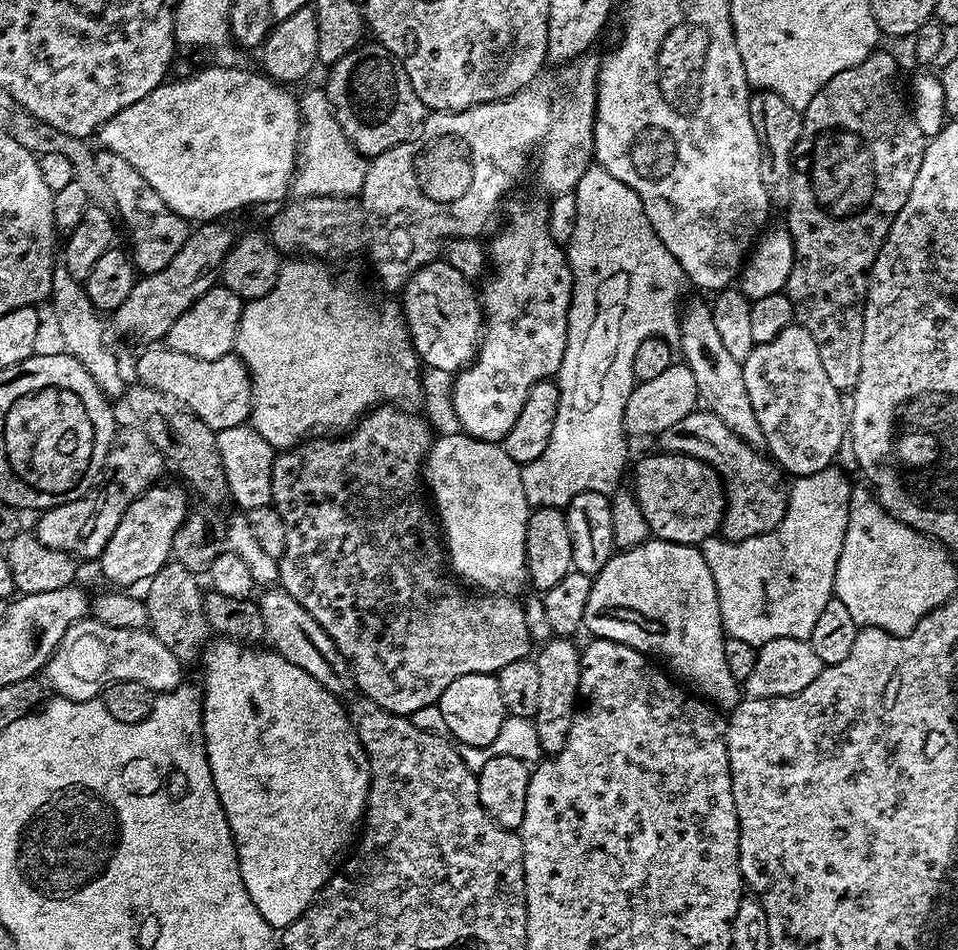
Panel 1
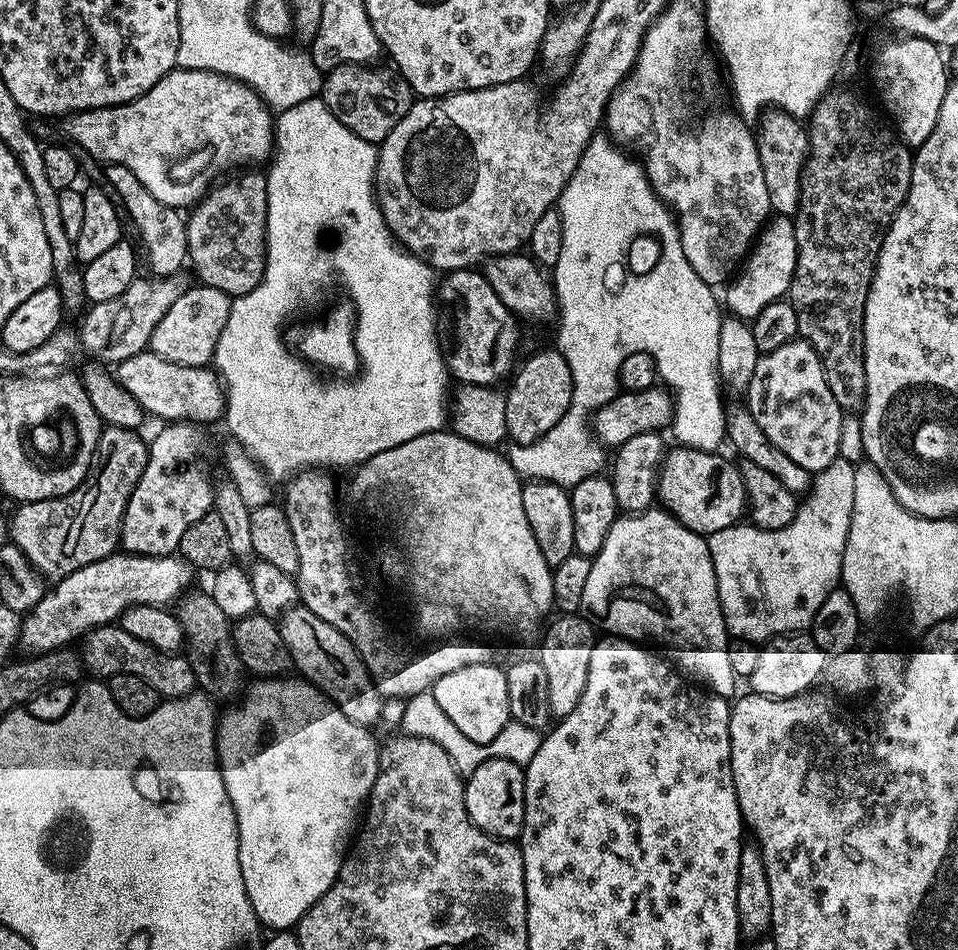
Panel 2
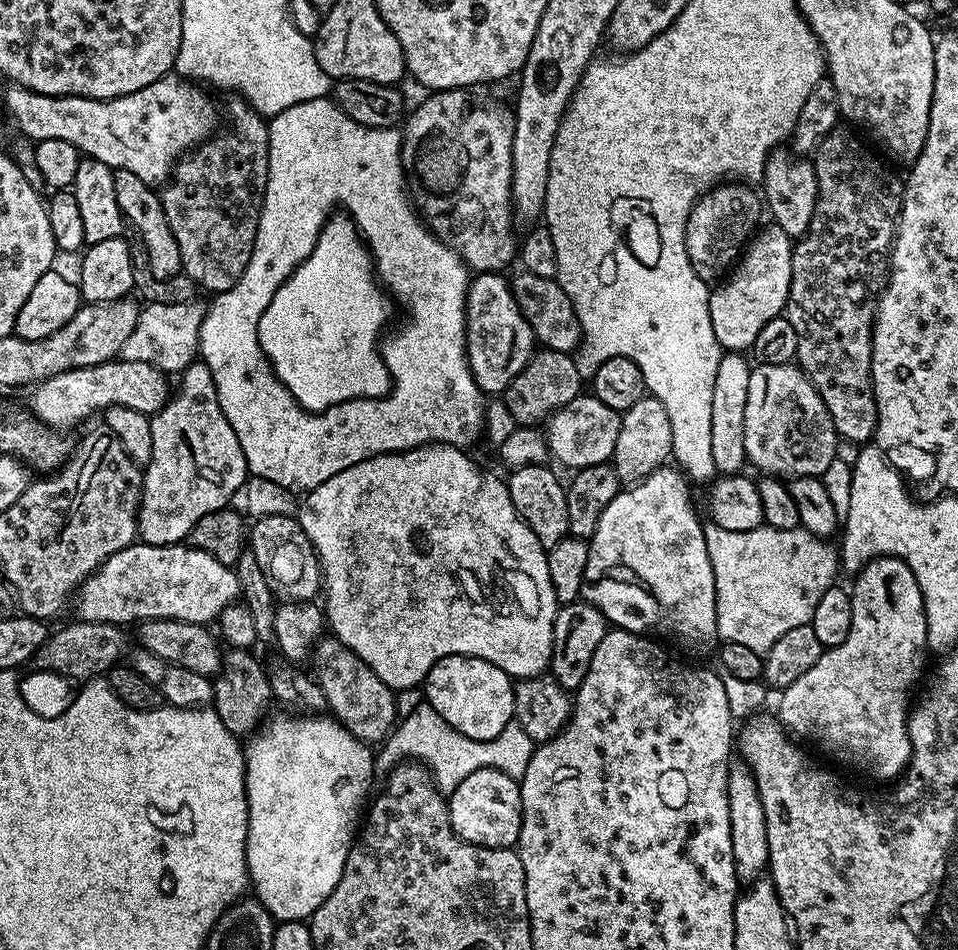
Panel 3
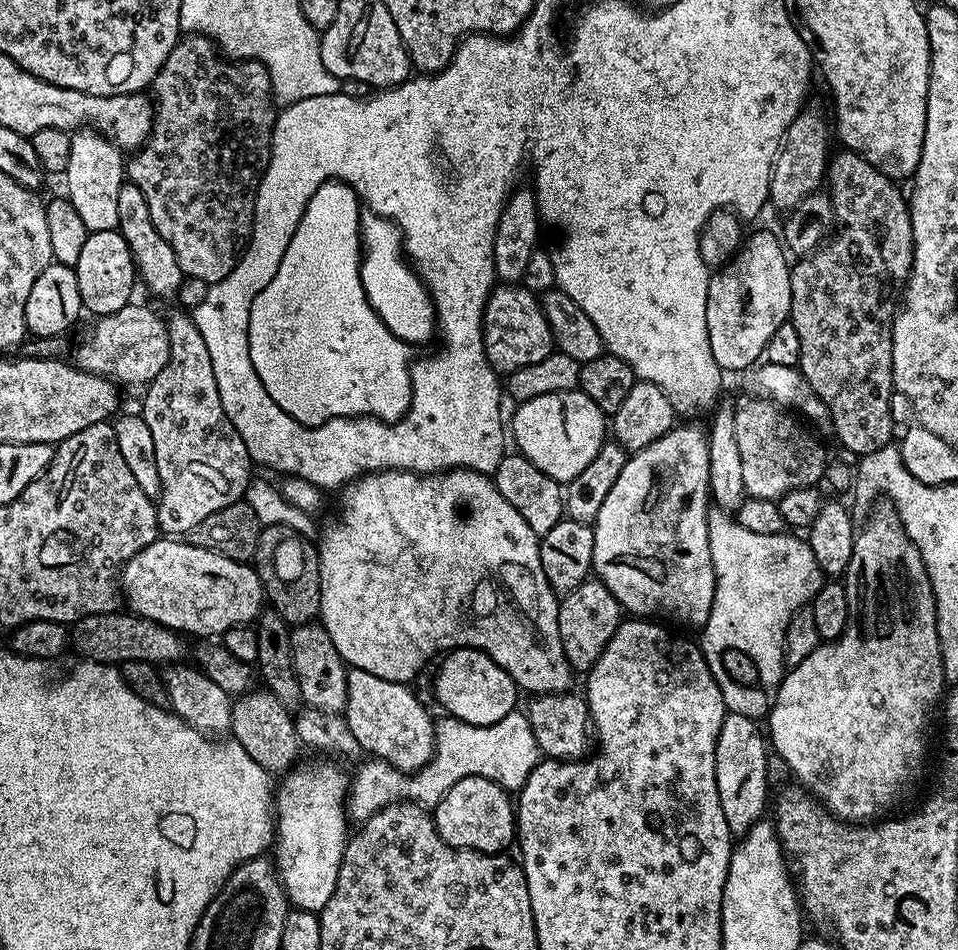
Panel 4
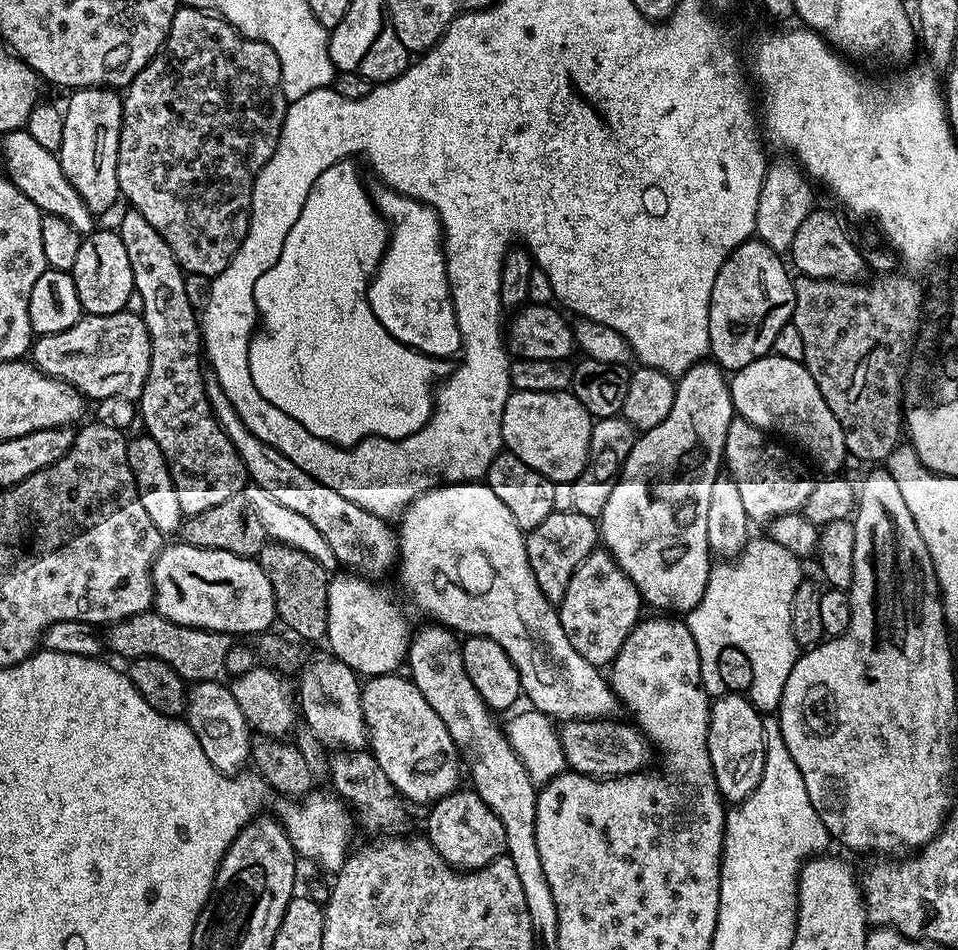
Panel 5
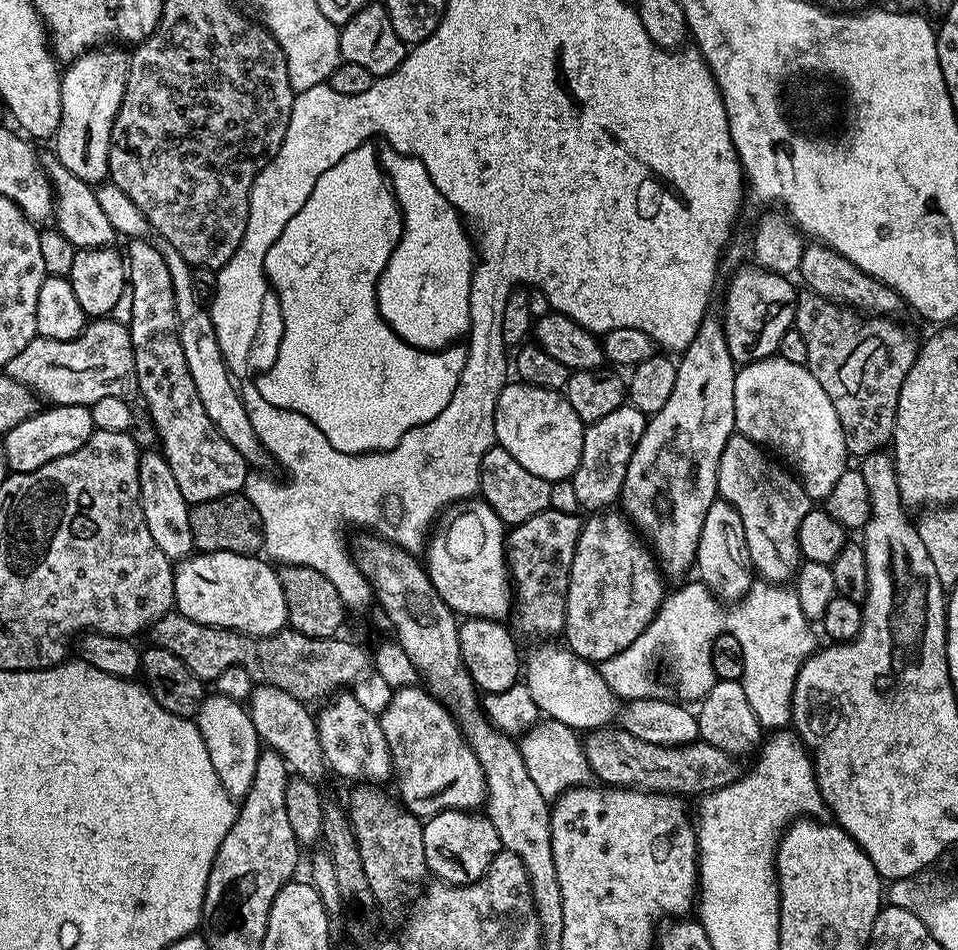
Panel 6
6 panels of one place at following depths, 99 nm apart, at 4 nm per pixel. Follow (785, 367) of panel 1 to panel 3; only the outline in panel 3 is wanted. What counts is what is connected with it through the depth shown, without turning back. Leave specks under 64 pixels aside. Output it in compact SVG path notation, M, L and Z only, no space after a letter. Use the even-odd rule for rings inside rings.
M757 363L749 371L748 377L750 390L746 397L747 463L761 468L764 474L779 474L784 478L823 477L830 462L837 460L838 437L834 422L830 418L830 410L812 385L812 379L795 363Z

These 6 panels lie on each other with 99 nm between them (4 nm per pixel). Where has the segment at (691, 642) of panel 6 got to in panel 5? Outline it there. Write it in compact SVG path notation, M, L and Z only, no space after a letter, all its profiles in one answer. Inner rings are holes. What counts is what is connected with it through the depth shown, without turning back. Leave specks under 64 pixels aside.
M767 538L749 539L740 555L720 562L713 567L708 576L708 585L692 611L687 613L686 623L694 638L694 646L698 648L700 659L700 677L705 688L712 690L718 681L718 654L726 648L740 648L746 658L750 658L750 670L754 672L754 680L750 689L750 699L761 713L772 714L779 709L782 690L786 686L786 678L790 678L790 670L798 655L798 645L790 630L790 602L794 602L794 590L798 590L802 579L800 573L801 557L794 555L786 546L778 546L778 542Z

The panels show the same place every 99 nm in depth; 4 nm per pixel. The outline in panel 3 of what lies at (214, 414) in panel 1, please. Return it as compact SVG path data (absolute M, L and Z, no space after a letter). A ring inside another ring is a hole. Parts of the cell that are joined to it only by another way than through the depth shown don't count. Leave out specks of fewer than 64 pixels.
M123 358L107 360L94 366L66 370L39 381L31 389L28 404L33 416L52 428L69 430L79 420L88 420L92 415L103 413L110 406L130 406L145 414L155 414L168 401L170 395L169 377L160 369L146 362L130 362Z

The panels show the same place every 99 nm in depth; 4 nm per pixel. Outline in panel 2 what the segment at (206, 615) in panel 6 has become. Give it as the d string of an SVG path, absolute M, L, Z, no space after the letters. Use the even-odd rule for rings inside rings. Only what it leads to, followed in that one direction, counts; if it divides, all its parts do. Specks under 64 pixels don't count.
M123 550L98 562L90 562L74 574L55 581L38 603L27 609L20 622L19 647L37 656L55 648L71 645L72 639L83 637L93 628L119 621L121 614L136 604L168 606L189 591L194 569L179 555L133 556Z

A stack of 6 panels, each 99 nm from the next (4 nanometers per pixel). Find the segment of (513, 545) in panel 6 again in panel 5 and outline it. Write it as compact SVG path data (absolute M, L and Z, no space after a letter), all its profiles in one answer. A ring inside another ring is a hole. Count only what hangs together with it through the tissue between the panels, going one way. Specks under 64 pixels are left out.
M552 512L538 526L527 529L526 558L530 560L530 570L534 570L534 578L538 582L538 590L542 590L545 598L558 606L566 594L566 586L570 586L570 578L584 559L598 548L598 524L595 519L577 512Z

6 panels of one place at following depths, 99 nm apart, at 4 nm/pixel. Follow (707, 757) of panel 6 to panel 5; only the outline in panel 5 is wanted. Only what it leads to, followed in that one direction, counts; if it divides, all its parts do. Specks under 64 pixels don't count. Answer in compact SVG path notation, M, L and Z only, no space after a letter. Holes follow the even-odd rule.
M616 718L566 720L559 725L565 765L584 776L611 778L643 772L649 767L650 745L643 732L631 723L619 724Z

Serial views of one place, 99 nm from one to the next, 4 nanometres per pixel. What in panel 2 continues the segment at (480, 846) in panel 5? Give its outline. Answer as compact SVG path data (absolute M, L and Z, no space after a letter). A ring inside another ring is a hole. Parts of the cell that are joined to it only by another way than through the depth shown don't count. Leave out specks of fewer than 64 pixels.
M487 760L467 773L464 801L468 816L488 836L515 841L524 829L524 768L509 760Z

